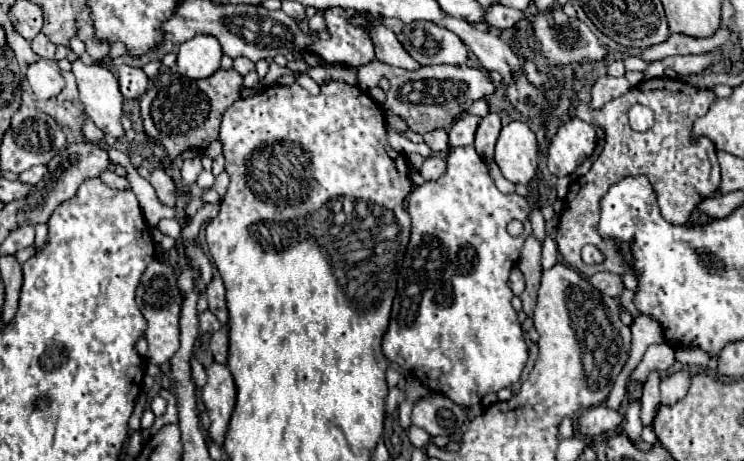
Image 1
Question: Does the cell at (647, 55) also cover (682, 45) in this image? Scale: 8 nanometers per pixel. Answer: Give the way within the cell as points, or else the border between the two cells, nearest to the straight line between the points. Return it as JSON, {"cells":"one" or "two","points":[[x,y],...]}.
{"cells":"one","points":[[673,41]]}

